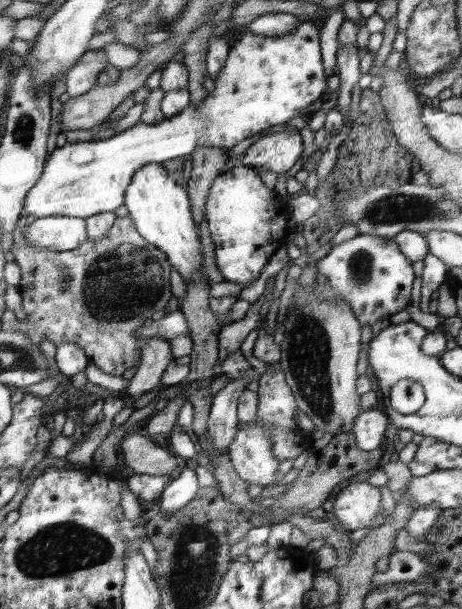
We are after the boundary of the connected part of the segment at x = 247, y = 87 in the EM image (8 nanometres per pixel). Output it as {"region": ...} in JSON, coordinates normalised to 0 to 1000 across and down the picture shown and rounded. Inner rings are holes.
{"region":[[[652,36],[634,53],[608,61],[571,61],[530,54],[494,89],[485,113],[461,130],[465,148],[448,153],[431,171],[411,171],[392,187],[357,192],[348,202],[299,200],[286,210],[225,230],[143,235],[121,241],[97,266],[82,299],[56,317],[50,345],[76,360],[115,355],[190,356],[247,348],[266,340],[277,304],[297,279],[323,268],[348,268],[383,259],[405,259],[424,246],[424,238],[455,238],[496,248],[526,228],[574,212],[608,209],[628,195],[660,189],[660,181],[699,158],[708,126],[699,113],[697,90],[690,84],[690,41],[686,36]]]}

